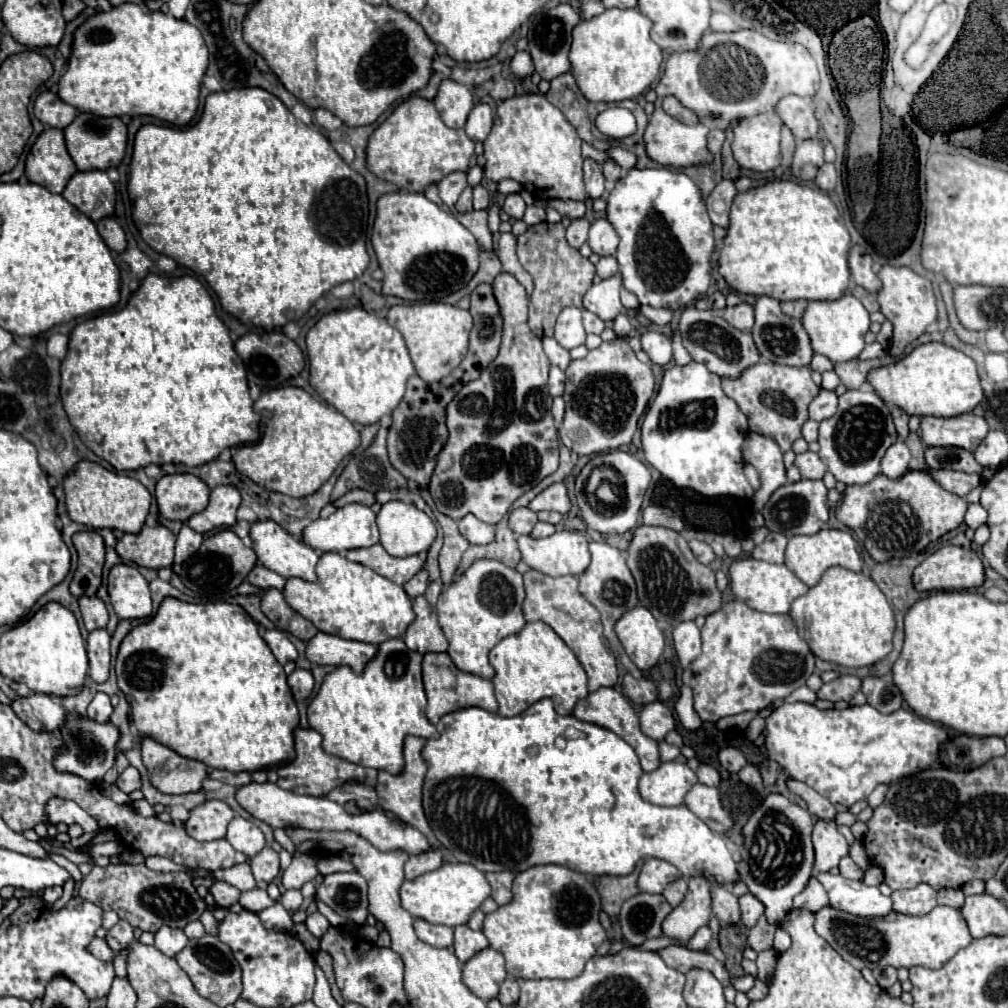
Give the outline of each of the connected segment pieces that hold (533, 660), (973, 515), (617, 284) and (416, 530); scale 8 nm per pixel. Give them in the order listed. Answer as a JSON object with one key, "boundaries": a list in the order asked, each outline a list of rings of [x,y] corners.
{"boundaries":[[[[529,622],[517,636],[513,634],[503,638],[491,650],[489,660],[497,672],[493,678],[493,686],[501,716],[517,716],[543,698],[553,700],[557,714],[569,716],[575,704],[589,694],[587,676],[577,656],[543,622]]],[[[969,504],[967,514],[965,514],[965,524],[975,530],[977,526],[981,526],[985,522],[987,522],[987,510],[981,504]]],[[[621,276],[601,280],[599,284],[591,286],[583,296],[583,308],[597,314],[605,322],[613,320],[619,312],[629,314],[629,310],[623,308],[619,300],[619,290],[621,290]]],[[[393,500],[383,504],[377,514],[381,546],[397,558],[429,550],[437,532],[433,520],[413,504]]]]}

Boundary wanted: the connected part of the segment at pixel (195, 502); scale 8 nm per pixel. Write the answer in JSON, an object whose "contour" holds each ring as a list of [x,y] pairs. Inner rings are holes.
{"contour":[[[171,474],[157,482],[155,498],[161,516],[187,522],[193,514],[207,508],[209,488],[201,478],[193,474]],[[173,506],[179,506],[179,512],[173,512]]]}

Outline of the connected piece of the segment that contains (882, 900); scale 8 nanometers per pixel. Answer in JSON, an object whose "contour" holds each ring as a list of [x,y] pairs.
{"contour":[[[817,872],[815,878],[829,894],[829,906],[855,916],[885,916],[891,912],[891,898],[883,896],[879,888],[857,880],[847,880],[831,872]]]}

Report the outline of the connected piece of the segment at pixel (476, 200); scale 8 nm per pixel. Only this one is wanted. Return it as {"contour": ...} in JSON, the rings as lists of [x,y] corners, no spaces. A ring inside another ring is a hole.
{"contour":[[[485,186],[473,188],[473,208],[475,210],[487,210],[489,208],[489,192]]]}

